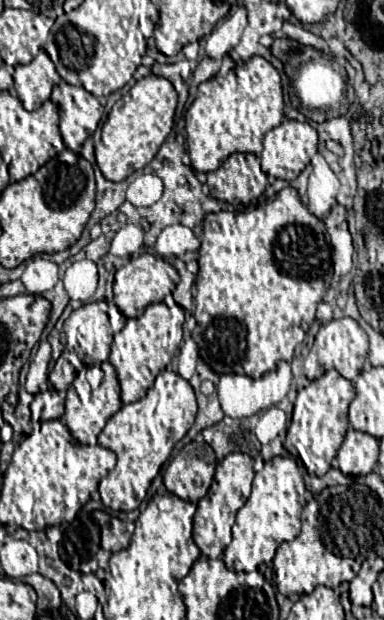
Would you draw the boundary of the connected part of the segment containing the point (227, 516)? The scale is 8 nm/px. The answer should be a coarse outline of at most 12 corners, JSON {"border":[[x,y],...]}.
{"border":[[231,452],[217,464],[193,518],[207,558],[229,546],[247,502],[253,458]]}

